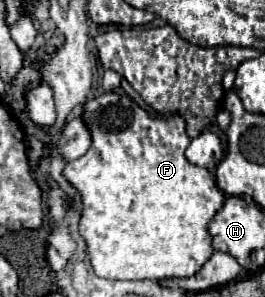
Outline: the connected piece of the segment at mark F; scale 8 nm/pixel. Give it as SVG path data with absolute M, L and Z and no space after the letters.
M108 91L100 97L94 97L90 101L84 103L82 107L82 115L80 119L84 121L84 125L90 131L92 137L92 145L90 149L76 161L68 161L62 175L68 179L68 183L80 193L82 197L82 215L80 215L80 223L78 223L78 231L86 241L86 249L88 249L88 259L94 267L94 273L98 277L108 277L108 279L164 279L164 277L192 277L192 273L196 273L196 269L200 269L200 265L204 265L204 261L208 261L208 257L212 257L212 239L208 237L208 231L204 229L204 225L208 225L208 221L212 219L212 213L216 213L216 209L220 209L220 205L224 205L224 193L216 187L212 175L208 169L200 169L192 163L188 163L188 159L184 157L186 147L190 145L190 137L186 135L186 125L184 119L178 115L172 117L152 117L148 115L136 101L132 101L126 93L120 91Z

